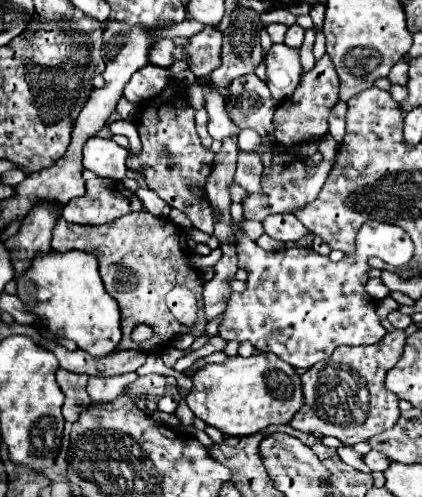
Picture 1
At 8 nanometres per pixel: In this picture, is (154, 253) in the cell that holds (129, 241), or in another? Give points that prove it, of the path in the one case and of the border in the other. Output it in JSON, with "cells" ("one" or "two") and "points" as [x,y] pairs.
{"cells":"one","points":[[148,234]]}

